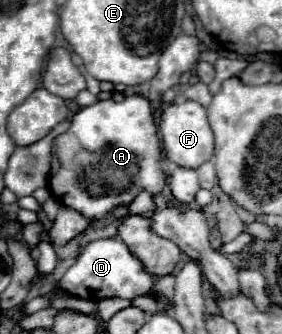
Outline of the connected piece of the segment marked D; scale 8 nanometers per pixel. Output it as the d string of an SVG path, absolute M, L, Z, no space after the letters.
M103 238L103 240L93 240L87 244L87 248L81 252L77 262L65 272L65 276L59 280L61 290L65 290L71 296L87 298L87 300L103 300L103 298L137 298L143 294L149 294L153 288L153 276L145 272L141 262L133 258L125 242L119 238Z

